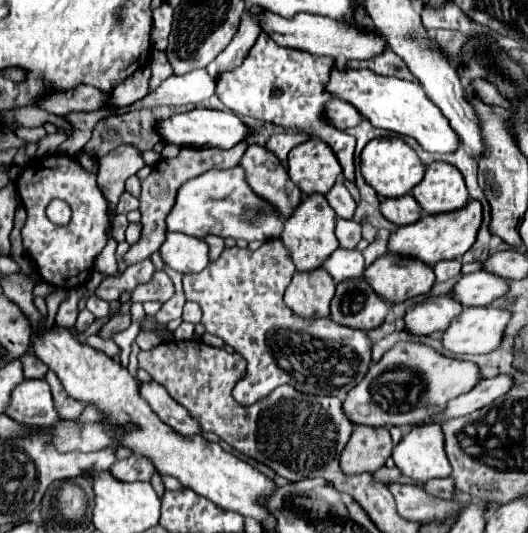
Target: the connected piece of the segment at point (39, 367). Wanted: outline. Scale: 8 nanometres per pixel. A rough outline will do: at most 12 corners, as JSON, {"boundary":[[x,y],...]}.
{"boundary":[[32,354],[20,358],[24,378],[44,378],[46,364]]}

